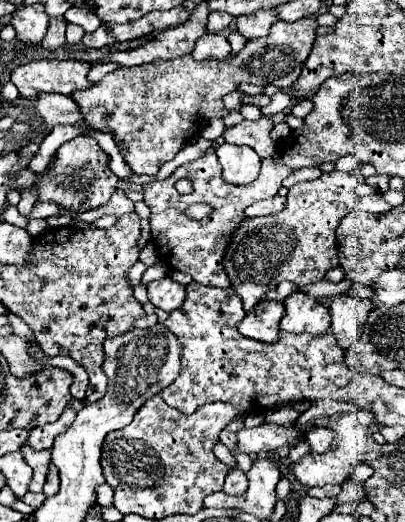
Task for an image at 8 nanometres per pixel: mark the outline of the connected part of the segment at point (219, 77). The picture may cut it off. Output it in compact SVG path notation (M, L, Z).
M302 18L292 24L288 22L276 22L270 28L270 34L264 38L248 40L246 46L238 54L230 54L224 60L194 60L190 54L172 58L172 60L156 60L152 64L132 66L132 68L118 68L110 74L106 74L100 82L96 82L88 90L72 92L72 100L76 100L84 120L96 128L96 130L110 130L112 138L116 140L116 146L128 166L134 170L134 174L148 174L154 176L160 166L168 160L172 160L182 146L195 137L198 130L204 126L210 118L226 118L228 110L222 104L222 98L234 90L238 90L240 84L256 84L256 86L268 86L274 84L280 90L292 88L292 84L298 80L302 72L302 64L308 58L314 34L316 30L316 18Z

